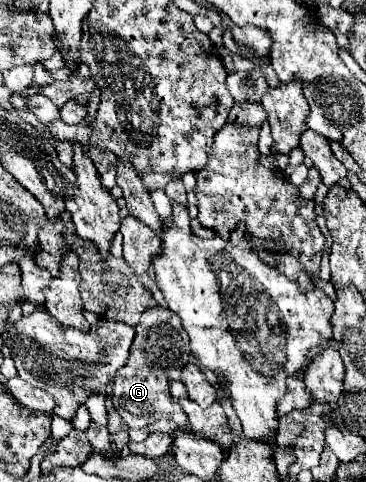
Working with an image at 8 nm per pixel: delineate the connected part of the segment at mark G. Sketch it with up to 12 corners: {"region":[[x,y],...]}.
{"region":[[142,313],[114,407],[128,427],[186,413],[170,395],[190,355],[180,317]]}

